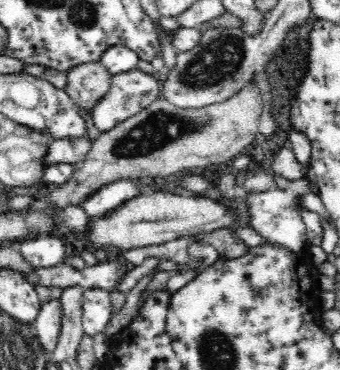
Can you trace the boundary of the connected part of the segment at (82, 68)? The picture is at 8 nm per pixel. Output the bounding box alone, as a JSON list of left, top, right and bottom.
[65,61,113,112]

